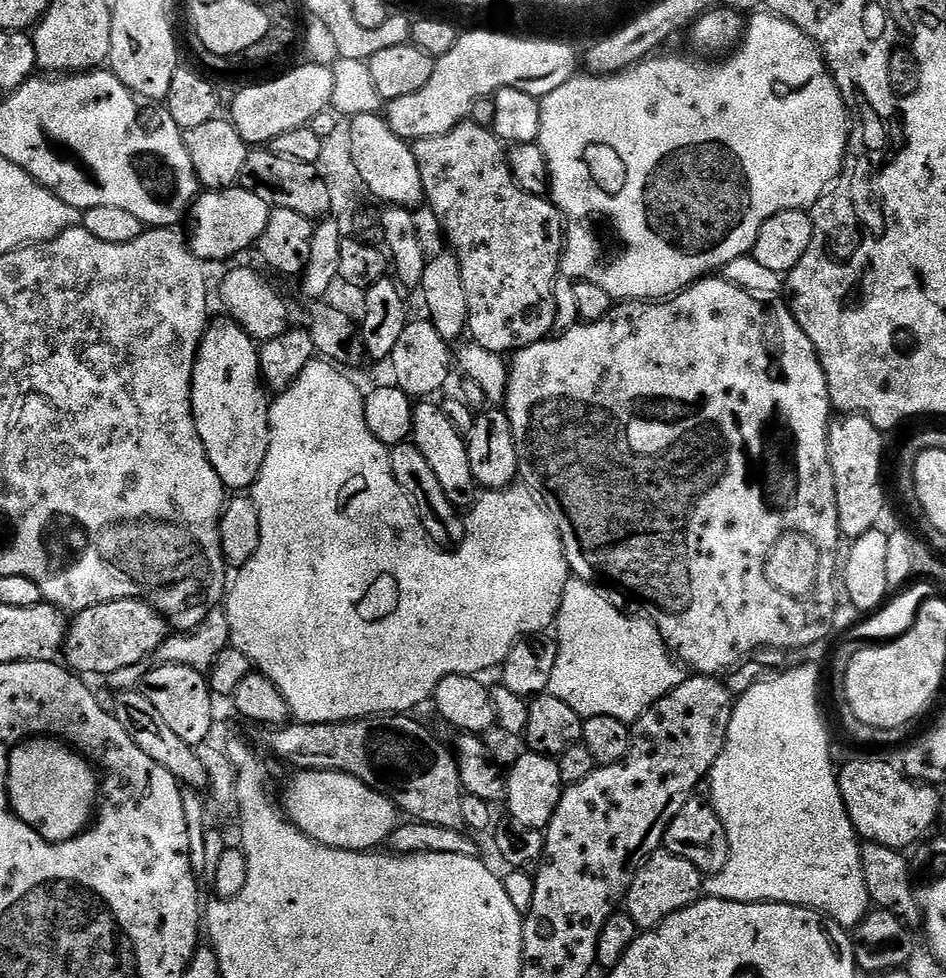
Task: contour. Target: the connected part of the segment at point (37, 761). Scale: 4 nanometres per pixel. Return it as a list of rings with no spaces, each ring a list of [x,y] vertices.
[[[29,738],[8,753],[8,802],[12,813],[30,826],[43,840],[61,844],[80,835],[89,827],[98,804],[98,776],[74,748],[56,738]]]

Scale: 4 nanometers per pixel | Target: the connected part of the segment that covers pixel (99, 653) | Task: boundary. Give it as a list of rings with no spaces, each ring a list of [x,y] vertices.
[[[111,600],[98,606],[75,613],[71,617],[64,634],[62,660],[71,671],[77,674],[89,672],[92,676],[107,678],[114,670],[124,670],[126,666],[141,665],[146,656],[151,657],[160,649],[162,641],[170,635],[170,625],[160,613],[150,607],[145,600]]]

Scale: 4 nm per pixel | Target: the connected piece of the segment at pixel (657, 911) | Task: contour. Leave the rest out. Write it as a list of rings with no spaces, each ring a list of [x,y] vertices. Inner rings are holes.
[[[657,850],[636,869],[636,875],[632,878],[632,885],[628,887],[626,897],[627,914],[637,929],[658,928],[666,918],[689,908],[701,899],[704,882],[705,877],[697,868],[690,866],[686,858],[678,858],[669,852]]]

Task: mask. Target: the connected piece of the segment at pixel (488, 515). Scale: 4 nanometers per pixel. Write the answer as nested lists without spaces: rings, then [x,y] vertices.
[[[313,358],[310,363],[305,366],[300,374],[294,378],[291,386],[284,389],[273,399],[268,406],[268,449],[266,450],[266,458],[262,462],[262,470],[258,474],[256,483],[250,489],[250,499],[258,510],[258,546],[254,550],[254,554],[250,558],[250,562],[246,562],[244,567],[235,573],[236,581],[232,584],[232,589],[228,592],[228,604],[226,603],[226,611],[228,613],[228,625],[230,626],[230,644],[231,647],[242,650],[242,654],[246,654],[246,658],[252,661],[252,667],[257,673],[265,676],[270,682],[277,687],[282,698],[288,704],[289,713],[301,724],[337,724],[343,720],[363,720],[370,716],[390,716],[393,714],[408,714],[419,704],[424,704],[433,699],[436,686],[442,678],[447,676],[475,676],[479,677],[480,672],[488,672],[499,669],[503,664],[506,654],[510,654],[513,644],[521,639],[525,634],[540,634],[544,627],[551,625],[556,619],[556,610],[560,606],[560,596],[564,593],[564,584],[570,578],[568,563],[564,560],[564,551],[562,550],[562,542],[558,538],[558,534],[554,530],[554,526],[550,522],[550,518],[544,513],[544,508],[540,501],[523,486],[509,486],[506,488],[493,488],[484,490],[475,497],[474,503],[467,509],[466,515],[463,517],[464,535],[462,539],[455,545],[454,550],[445,550],[443,547],[437,546],[429,540],[424,527],[420,524],[420,519],[416,516],[416,511],[412,509],[412,502],[409,496],[403,492],[398,486],[398,482],[392,477],[390,470],[390,462],[388,461],[389,449],[382,442],[378,442],[378,438],[374,438],[374,434],[370,434],[370,430],[366,426],[366,418],[364,417],[364,396],[359,392],[346,377],[343,376],[341,369],[337,365],[323,359]]]

